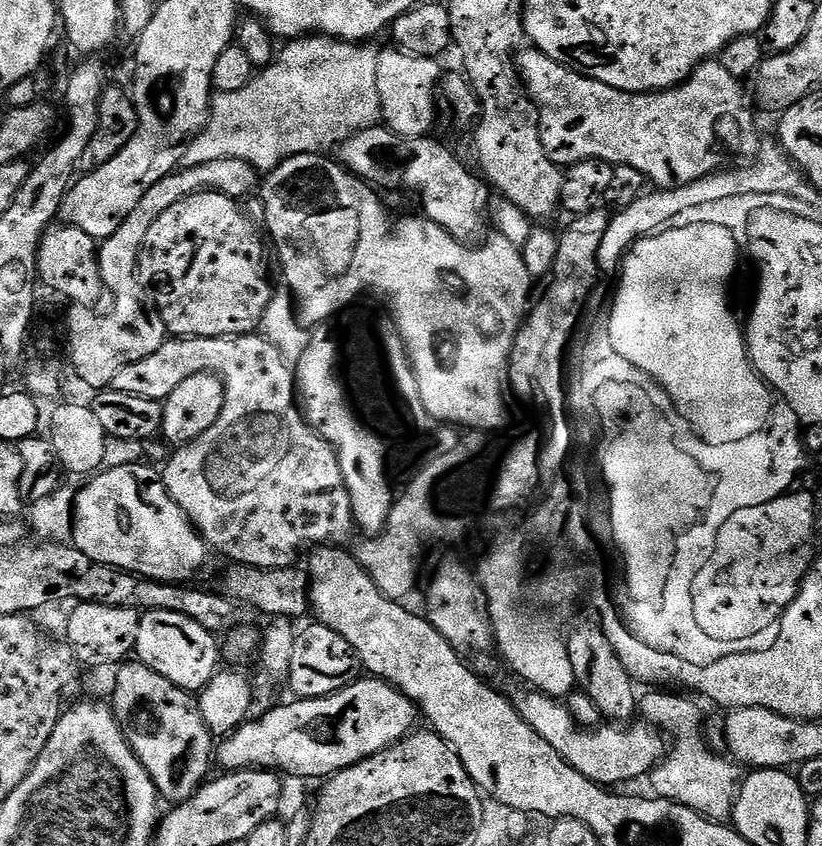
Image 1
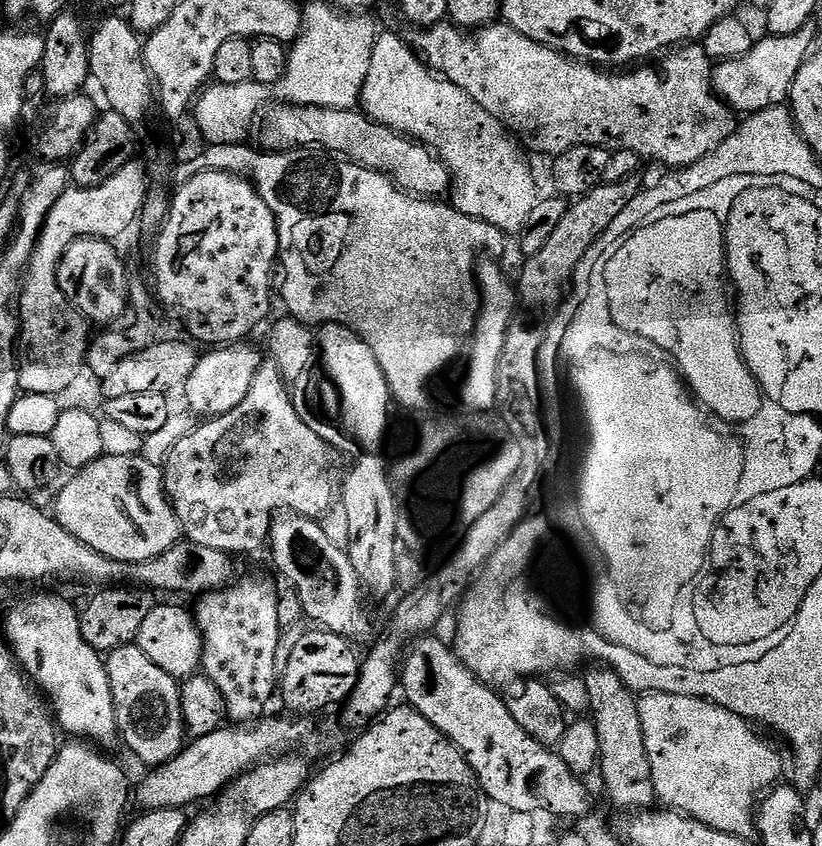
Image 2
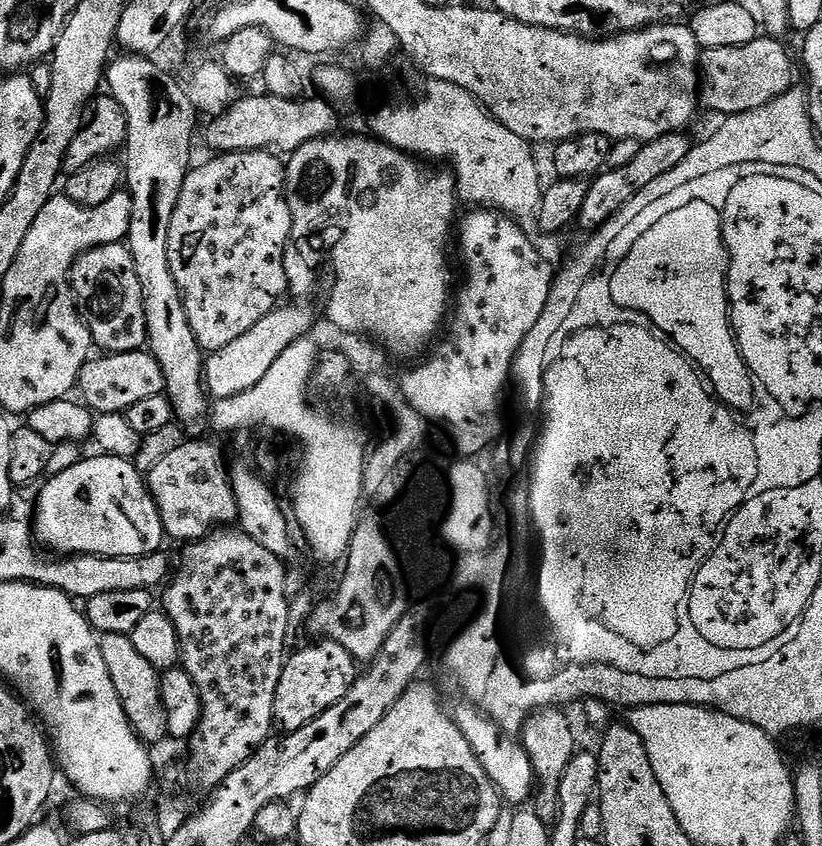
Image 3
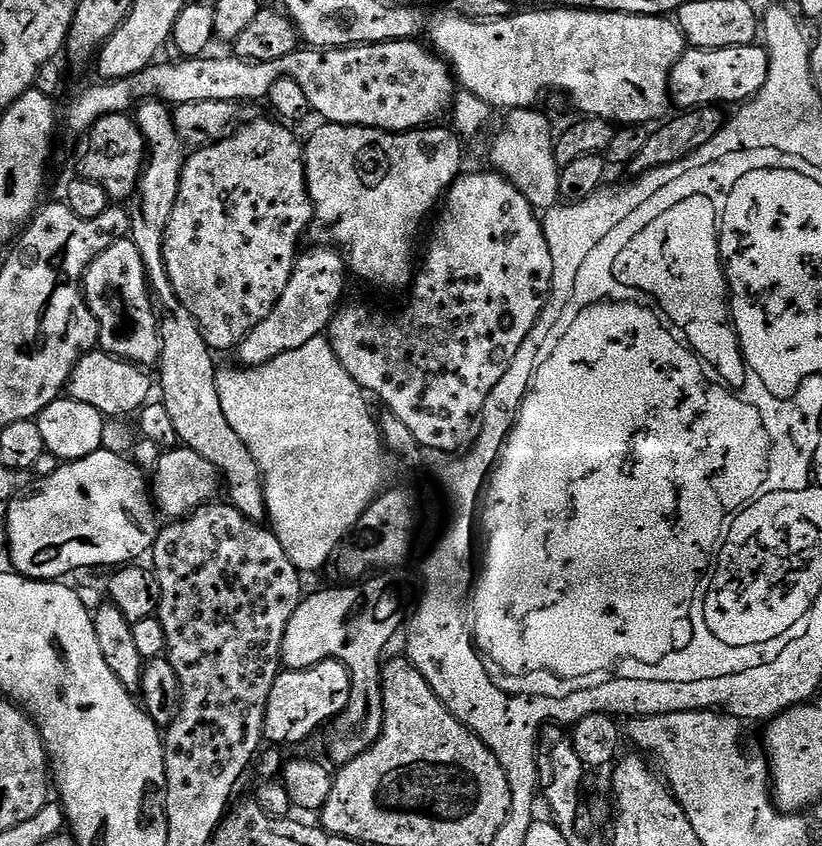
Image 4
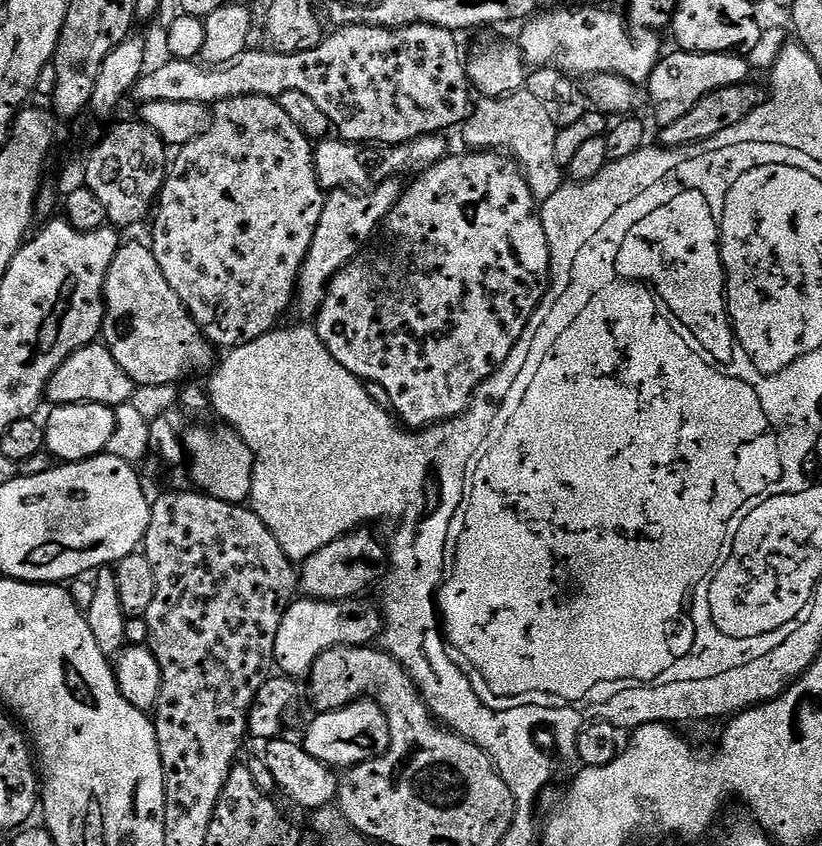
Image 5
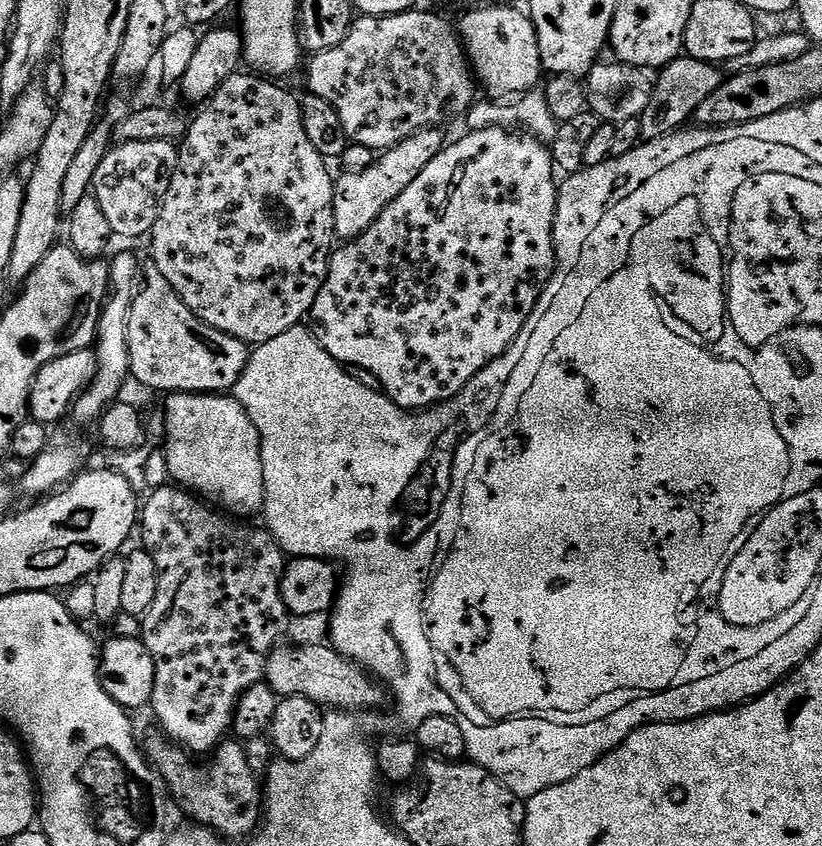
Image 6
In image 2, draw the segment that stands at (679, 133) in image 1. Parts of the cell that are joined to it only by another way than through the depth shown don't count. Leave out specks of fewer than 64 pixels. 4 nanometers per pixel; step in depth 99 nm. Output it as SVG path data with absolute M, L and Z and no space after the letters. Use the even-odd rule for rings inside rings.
M451 22L436 24L433 28L422 28L411 33L410 45L412 51L416 53L431 68L432 72L439 77L443 77L450 83L456 83L462 90L468 92L472 98L482 107L486 108L494 118L498 119L509 133L515 137L528 136L522 141L525 149L533 148L542 155L555 158L561 156L562 153L570 150L574 146L602 146L609 150L628 149L631 152L638 153L643 159L652 158L662 164L670 166L669 168L688 167L696 161L708 156L717 149L736 131L738 123L737 117L732 109L716 94L713 84L714 62L706 54L703 45L691 44L681 47L678 51L667 55L664 62L658 66L655 64L644 64L636 66L629 72L619 72L616 70L604 71L599 67L591 64L585 64L583 60L573 60L564 55L562 52L556 52L552 48L547 48L545 44L534 42L530 38L526 38L526 34L522 34L518 30L514 30L511 26L503 22L494 22L487 25L475 34L465 30Z

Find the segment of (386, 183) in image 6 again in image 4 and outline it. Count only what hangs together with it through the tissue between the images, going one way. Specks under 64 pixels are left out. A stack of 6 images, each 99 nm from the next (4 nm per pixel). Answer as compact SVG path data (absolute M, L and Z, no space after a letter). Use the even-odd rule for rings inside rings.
M327 247L312 248L297 255L290 282L286 290L282 290L282 298L278 298L270 314L266 314L266 318L262 318L262 322L258 322L258 326L254 326L254 330L250 330L248 337L239 344L241 365L256 368L278 358L278 354L298 350L298 346L306 346L306 342L327 333L329 322L341 307L346 277L343 255L335 247Z

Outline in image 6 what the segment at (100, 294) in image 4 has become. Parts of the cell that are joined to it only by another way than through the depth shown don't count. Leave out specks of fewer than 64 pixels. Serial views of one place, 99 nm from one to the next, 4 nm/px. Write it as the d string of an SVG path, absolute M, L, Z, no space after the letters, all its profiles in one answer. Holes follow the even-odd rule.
M154 266L143 269L142 283L133 295L128 319L130 376L156 392L206 392L228 394L246 370L249 345L198 318L162 278Z

